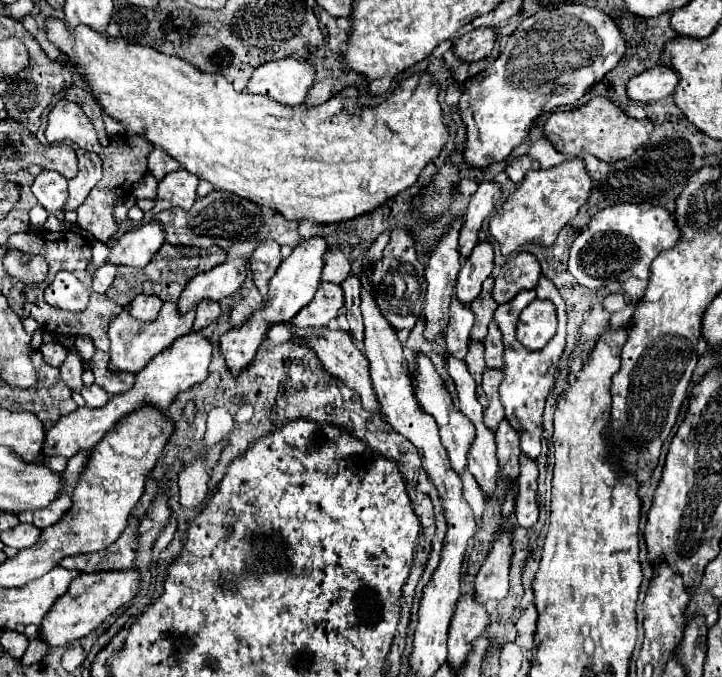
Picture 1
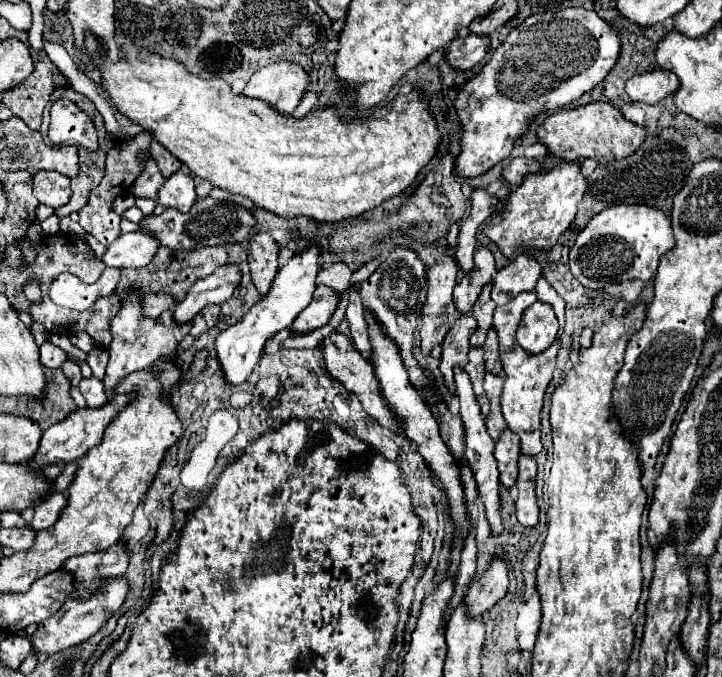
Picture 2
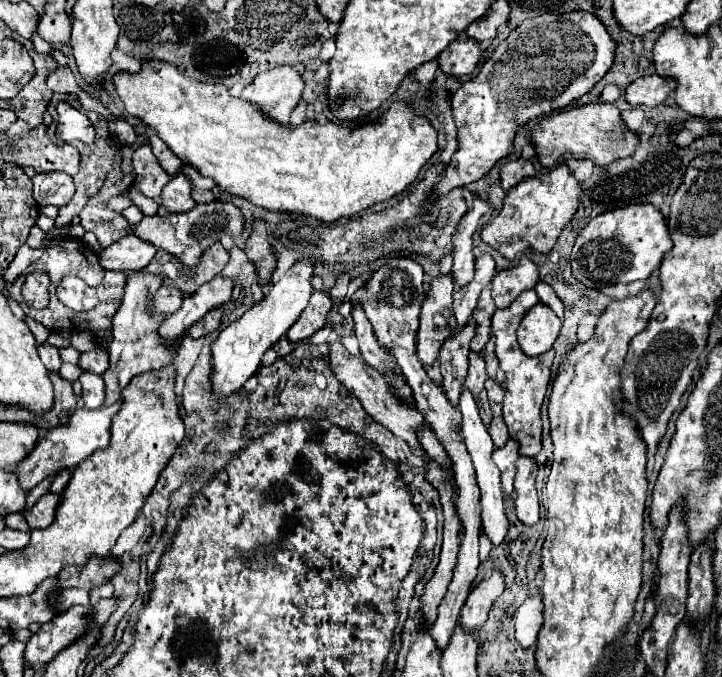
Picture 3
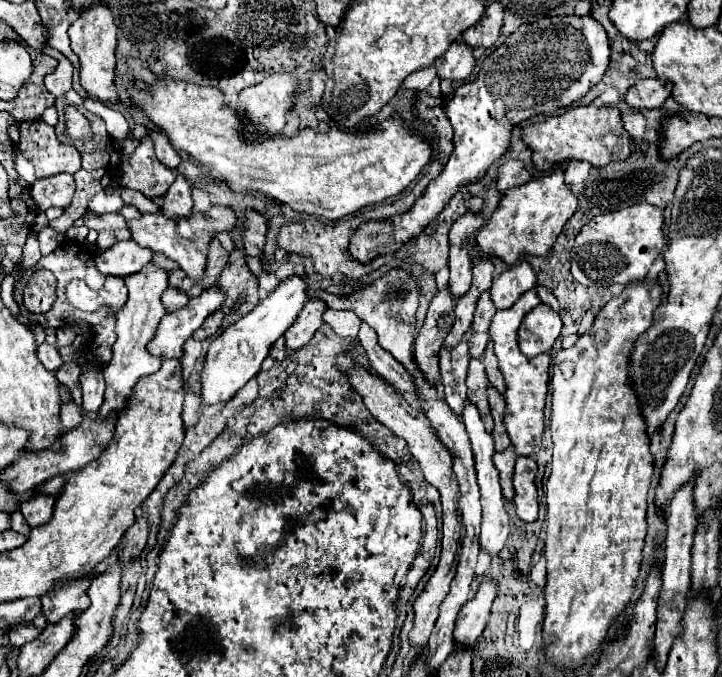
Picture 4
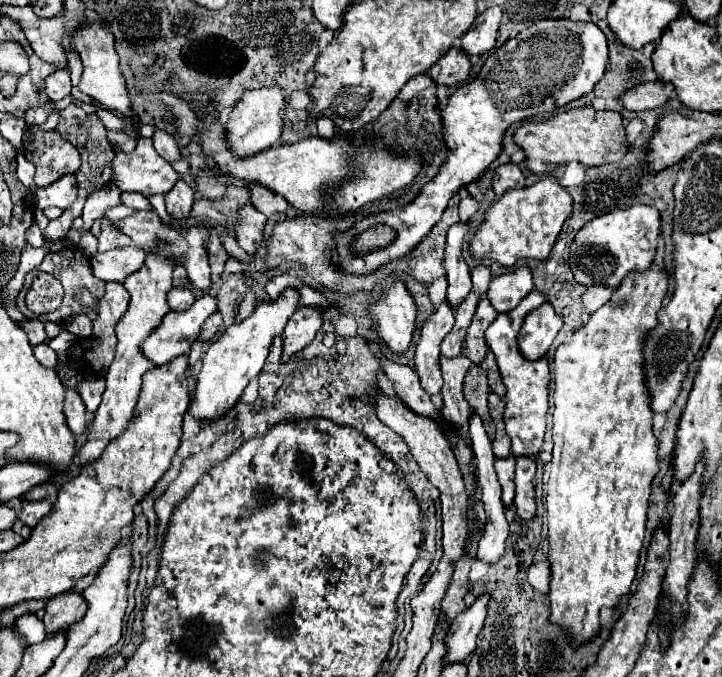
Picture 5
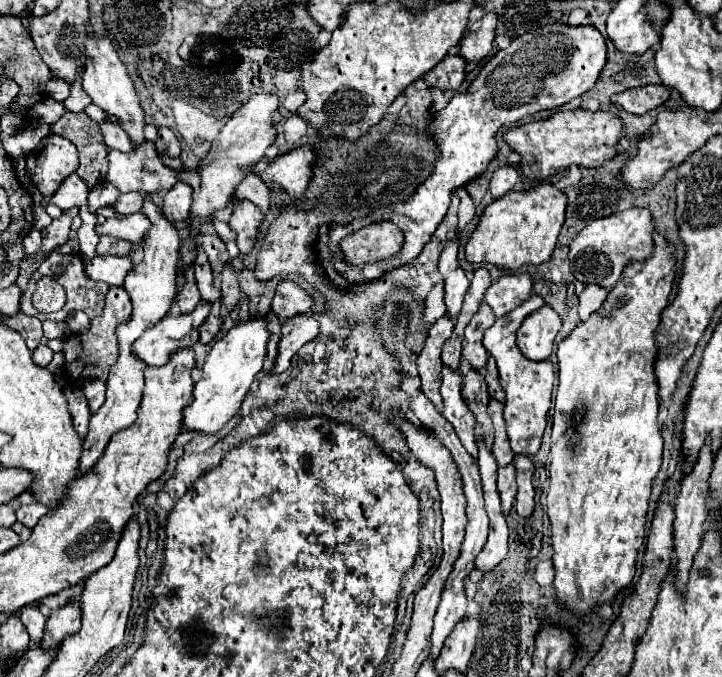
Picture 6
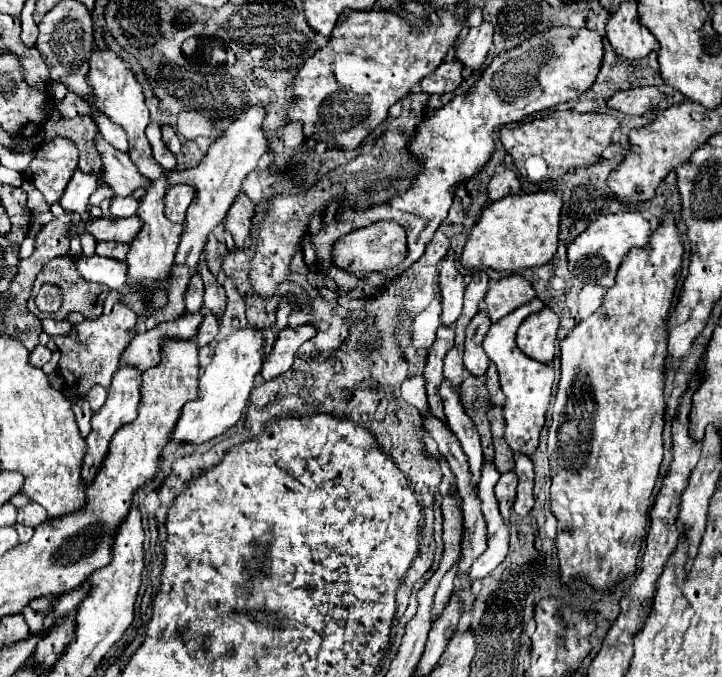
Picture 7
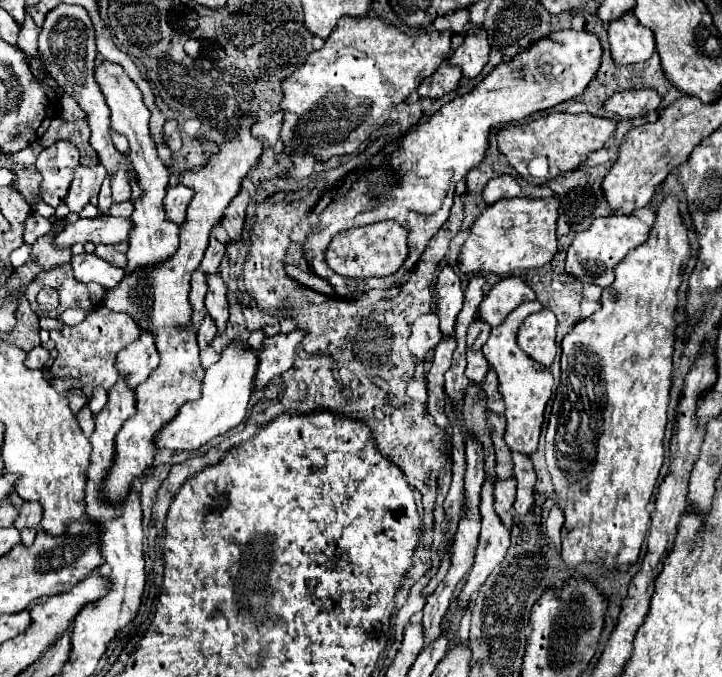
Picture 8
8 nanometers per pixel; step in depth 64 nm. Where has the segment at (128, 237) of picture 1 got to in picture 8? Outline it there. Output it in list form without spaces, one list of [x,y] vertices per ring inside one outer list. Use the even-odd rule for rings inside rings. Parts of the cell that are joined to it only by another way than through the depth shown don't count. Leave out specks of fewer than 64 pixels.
[[[96,254],[72,256],[72,268],[74,268],[74,276],[80,282],[86,282],[86,284],[96,282],[104,288],[116,288],[116,284],[120,284],[120,280],[124,280],[126,276],[124,268],[118,268],[108,260],[98,258]]]

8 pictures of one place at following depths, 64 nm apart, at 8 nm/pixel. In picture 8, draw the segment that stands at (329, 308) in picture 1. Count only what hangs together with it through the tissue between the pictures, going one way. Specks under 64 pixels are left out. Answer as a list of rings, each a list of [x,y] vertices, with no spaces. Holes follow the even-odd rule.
[[[298,328],[294,332],[280,332],[280,334],[264,340],[264,348],[256,352],[260,358],[260,366],[258,366],[258,372],[254,378],[256,388],[264,388],[270,380],[278,378],[280,374],[284,374],[286,370],[292,368],[296,348],[306,338],[306,334],[308,334],[308,330]]]

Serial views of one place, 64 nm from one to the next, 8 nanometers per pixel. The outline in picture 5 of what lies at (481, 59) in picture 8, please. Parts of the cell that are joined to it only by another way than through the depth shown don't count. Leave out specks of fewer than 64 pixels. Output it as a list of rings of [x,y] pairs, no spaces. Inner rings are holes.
[[[500,6],[486,8],[472,28],[462,36],[462,48],[468,54],[486,54],[496,46],[496,34],[500,28],[502,10]]]

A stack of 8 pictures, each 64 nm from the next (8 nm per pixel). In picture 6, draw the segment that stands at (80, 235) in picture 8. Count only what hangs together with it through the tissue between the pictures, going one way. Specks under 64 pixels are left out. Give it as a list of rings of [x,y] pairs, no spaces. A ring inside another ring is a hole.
[[[136,212],[130,216],[108,218],[102,226],[96,226],[96,232],[98,234],[112,234],[112,236],[128,240],[132,244],[140,244],[140,240],[144,240],[144,236],[148,234],[150,226],[152,224],[150,224],[148,216],[144,216],[142,212]]]

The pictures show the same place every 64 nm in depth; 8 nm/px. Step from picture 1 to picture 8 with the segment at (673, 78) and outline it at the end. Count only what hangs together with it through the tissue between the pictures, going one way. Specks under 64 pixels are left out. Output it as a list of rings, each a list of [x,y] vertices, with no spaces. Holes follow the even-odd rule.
[[[652,88],[628,90],[628,92],[618,92],[610,96],[604,102],[604,110],[614,112],[622,118],[636,118],[636,116],[646,116],[648,112],[656,110],[660,102],[662,102],[660,94]]]

